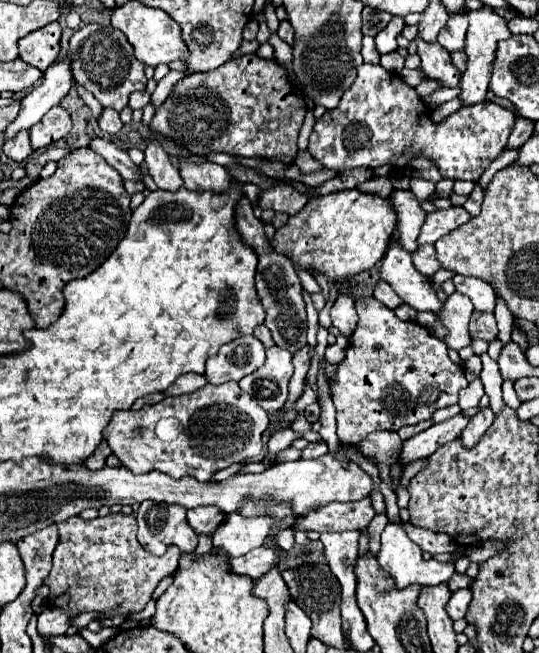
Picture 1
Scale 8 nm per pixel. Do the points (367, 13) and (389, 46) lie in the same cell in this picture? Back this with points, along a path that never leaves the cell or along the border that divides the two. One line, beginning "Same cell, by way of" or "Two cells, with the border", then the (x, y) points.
Two cells, with the border (374, 37), (376, 37), (389, 24), (389, 21), (392, 19), (393, 15)

